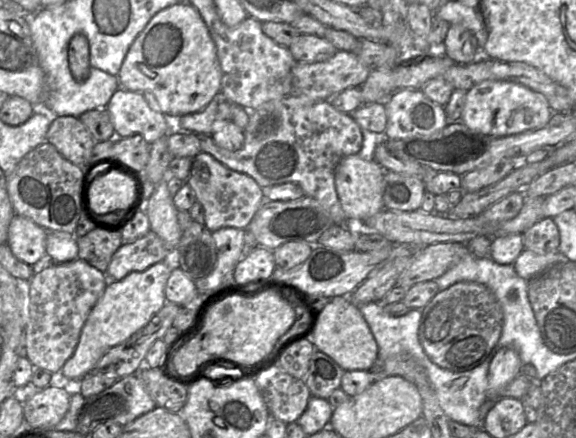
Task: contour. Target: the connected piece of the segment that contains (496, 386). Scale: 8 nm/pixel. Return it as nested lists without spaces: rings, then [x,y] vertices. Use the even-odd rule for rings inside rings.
[[[510,347],[501,348],[489,368],[487,399],[501,398],[502,391],[520,372],[522,362],[518,352]]]

